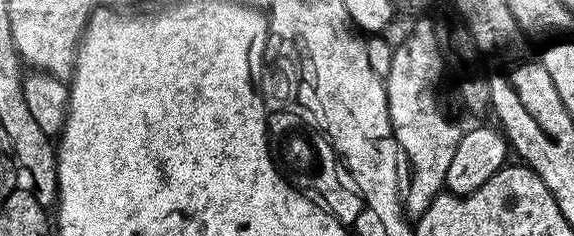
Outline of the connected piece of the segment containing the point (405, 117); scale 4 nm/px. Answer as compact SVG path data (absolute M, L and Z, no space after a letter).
M421 16L415 18L411 36L395 48L389 74L384 79L394 138L412 169L411 186L408 192L406 189L403 201L406 215L413 220L419 219L432 204L433 198L444 189L445 174L463 133L462 126L439 112L435 88L442 72L445 72L445 56L436 40L434 19Z

